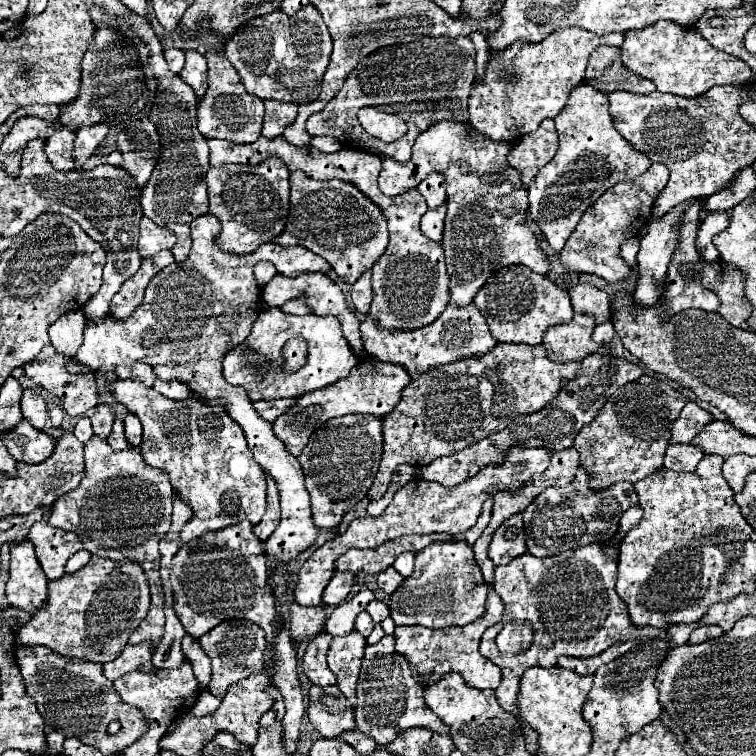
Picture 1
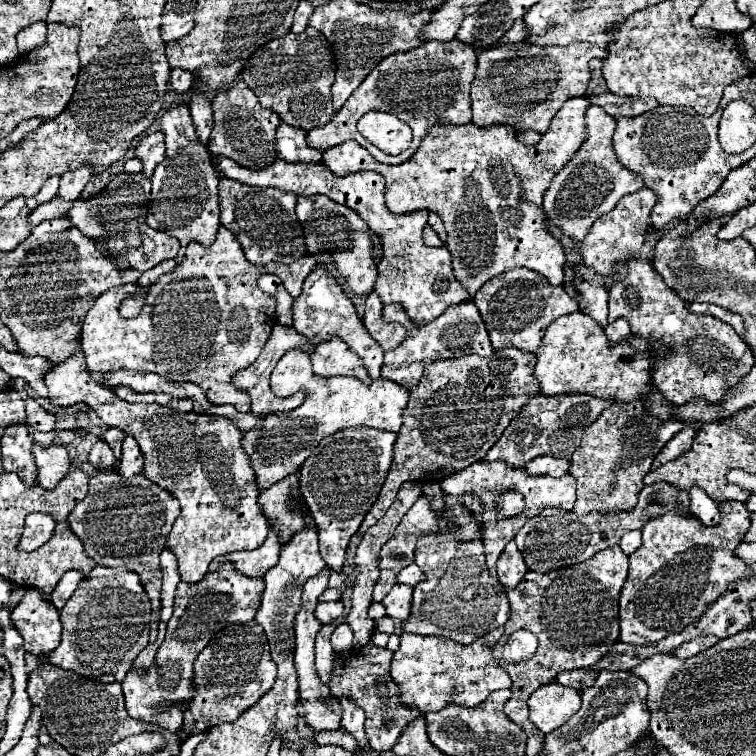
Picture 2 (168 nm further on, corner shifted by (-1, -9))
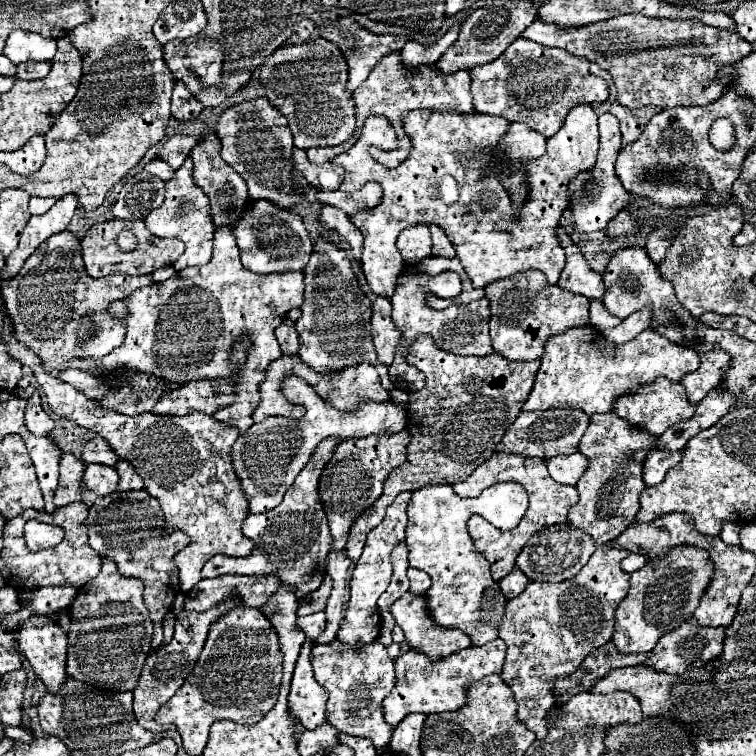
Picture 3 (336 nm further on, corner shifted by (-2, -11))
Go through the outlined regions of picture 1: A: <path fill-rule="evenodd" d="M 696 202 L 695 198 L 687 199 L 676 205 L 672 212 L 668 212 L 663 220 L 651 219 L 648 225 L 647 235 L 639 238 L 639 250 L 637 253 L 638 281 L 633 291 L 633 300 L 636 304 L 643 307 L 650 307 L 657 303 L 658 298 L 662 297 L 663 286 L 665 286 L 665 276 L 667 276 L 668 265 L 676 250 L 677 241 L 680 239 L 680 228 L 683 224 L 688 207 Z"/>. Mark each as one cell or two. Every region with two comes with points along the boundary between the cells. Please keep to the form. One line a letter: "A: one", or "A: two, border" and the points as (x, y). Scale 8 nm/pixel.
A: one

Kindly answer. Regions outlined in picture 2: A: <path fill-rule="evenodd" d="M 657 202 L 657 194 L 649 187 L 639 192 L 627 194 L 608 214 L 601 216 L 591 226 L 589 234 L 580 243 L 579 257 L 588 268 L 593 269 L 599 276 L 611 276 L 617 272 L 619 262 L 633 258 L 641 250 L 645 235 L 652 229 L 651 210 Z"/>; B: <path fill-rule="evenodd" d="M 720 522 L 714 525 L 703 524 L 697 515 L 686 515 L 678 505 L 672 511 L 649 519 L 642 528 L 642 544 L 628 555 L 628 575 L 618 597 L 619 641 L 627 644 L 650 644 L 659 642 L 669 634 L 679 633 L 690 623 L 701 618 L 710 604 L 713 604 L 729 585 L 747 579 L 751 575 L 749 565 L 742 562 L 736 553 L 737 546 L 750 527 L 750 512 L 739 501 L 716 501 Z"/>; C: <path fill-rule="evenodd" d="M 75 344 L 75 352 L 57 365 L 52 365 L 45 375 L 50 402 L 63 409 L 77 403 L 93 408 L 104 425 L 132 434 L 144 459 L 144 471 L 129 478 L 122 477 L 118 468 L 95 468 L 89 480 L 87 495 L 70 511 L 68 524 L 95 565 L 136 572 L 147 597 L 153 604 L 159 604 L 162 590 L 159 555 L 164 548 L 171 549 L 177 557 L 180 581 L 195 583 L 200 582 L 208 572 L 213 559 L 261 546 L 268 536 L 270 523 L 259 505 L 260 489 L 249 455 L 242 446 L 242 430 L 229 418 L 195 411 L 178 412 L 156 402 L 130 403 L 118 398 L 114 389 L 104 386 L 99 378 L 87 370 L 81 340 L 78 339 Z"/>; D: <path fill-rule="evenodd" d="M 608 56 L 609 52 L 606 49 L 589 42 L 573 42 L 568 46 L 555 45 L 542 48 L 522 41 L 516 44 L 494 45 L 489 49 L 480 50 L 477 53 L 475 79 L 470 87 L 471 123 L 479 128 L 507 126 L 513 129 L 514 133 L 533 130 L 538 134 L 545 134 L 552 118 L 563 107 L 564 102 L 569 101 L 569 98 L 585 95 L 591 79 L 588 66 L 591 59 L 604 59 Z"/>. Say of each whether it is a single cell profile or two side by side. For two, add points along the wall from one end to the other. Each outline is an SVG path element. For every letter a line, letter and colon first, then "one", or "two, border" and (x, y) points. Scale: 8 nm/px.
A: one
B: one
C: two, border (143, 471), (151, 481), (166, 489), (179, 504), (179, 514), (166, 537), (166, 547)
D: one

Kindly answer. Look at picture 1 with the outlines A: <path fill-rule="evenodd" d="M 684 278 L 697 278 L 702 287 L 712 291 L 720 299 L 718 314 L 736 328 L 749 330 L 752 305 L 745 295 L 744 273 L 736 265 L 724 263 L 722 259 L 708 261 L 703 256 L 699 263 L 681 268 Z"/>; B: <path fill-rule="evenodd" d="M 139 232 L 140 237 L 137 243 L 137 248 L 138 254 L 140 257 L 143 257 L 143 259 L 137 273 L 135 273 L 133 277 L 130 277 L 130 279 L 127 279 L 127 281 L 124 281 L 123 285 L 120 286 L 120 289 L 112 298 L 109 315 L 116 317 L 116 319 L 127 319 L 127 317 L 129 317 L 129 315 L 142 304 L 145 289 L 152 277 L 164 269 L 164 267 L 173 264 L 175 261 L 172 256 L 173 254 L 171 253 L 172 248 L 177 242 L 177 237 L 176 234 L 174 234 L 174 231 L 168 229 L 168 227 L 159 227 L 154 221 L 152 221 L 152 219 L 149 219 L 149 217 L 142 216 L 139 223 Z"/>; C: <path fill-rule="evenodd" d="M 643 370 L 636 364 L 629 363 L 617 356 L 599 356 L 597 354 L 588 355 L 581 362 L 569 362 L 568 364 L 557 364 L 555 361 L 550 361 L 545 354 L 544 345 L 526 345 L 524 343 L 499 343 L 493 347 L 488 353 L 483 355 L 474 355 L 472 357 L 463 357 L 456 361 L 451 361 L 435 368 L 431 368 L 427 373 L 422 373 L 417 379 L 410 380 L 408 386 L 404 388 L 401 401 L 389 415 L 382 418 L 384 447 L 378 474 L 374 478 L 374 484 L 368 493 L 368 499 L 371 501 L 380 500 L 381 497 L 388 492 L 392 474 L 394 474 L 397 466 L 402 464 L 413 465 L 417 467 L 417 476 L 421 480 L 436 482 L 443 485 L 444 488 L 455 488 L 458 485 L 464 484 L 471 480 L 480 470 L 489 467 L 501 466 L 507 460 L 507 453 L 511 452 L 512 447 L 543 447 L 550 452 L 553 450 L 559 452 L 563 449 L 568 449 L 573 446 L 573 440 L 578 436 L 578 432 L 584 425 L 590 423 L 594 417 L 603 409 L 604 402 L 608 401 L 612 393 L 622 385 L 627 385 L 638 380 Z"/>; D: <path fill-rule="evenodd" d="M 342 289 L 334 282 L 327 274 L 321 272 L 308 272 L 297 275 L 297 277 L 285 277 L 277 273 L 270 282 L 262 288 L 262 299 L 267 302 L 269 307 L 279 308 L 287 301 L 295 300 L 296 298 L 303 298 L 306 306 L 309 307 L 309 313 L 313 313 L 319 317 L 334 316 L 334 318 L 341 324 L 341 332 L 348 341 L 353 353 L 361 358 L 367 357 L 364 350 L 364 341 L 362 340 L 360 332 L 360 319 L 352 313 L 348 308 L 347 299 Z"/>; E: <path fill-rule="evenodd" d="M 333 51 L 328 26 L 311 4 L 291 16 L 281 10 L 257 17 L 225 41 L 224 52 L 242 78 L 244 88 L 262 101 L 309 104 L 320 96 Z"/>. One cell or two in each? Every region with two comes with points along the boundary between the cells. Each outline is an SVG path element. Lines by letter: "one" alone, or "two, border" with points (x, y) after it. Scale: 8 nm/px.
A: one
B: two, border (170, 250), (162, 249), (143, 259)
C: two, border (581, 362), (573, 375), (539, 410), (520, 414), (502, 430), (417, 468)
D: one
E: one

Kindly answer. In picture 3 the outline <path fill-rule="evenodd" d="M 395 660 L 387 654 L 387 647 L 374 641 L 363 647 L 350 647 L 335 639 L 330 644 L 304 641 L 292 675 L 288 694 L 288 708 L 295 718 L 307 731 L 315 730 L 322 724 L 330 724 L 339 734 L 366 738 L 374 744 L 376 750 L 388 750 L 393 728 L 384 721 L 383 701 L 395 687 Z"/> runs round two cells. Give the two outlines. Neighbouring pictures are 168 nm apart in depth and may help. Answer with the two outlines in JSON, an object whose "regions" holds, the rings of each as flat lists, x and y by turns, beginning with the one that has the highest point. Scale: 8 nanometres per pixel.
{"regions":[[[304,641,292,675,288,694,288,708,295,718,307,731,315,730,326,722,326,707,328,692,318,685,311,666,311,652,314,643]],[[335,639,330,644,314,643,310,661,316,682,323,686,329,695,326,707,327,724,335,728,339,734,370,740,379,752,388,750,393,728,384,721,382,704,395,687,396,675,395,660,388,656,387,647,377,641,363,647,350,647]]]}

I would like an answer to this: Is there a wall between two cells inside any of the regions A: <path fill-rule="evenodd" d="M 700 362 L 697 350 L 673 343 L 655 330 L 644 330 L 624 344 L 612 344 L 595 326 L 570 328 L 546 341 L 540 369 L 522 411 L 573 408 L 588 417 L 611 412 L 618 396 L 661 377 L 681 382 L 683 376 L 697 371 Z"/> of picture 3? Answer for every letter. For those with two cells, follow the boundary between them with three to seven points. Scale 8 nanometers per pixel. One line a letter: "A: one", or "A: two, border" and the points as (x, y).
A: one

